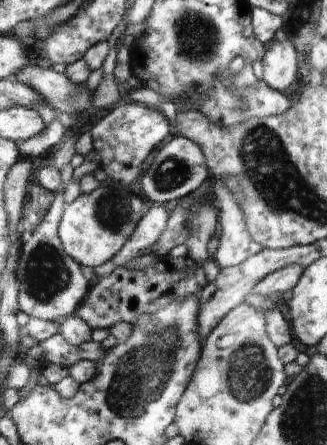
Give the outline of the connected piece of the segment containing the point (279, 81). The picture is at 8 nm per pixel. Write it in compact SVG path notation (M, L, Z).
M275 40L268 43L268 50L264 52L264 58L261 61L264 78L262 82L273 90L286 93L284 90L288 90L288 86L296 82L298 60L302 59L288 42Z

